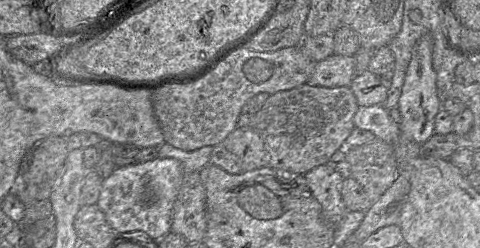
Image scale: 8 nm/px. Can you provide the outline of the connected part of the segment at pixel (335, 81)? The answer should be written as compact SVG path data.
M333 54L316 63L307 84L327 88L350 86L354 77L354 57Z

